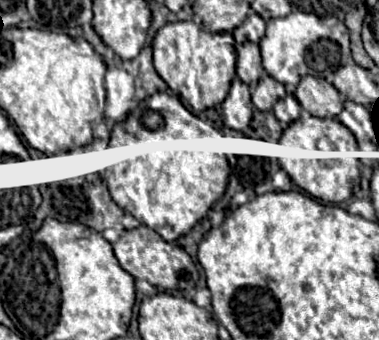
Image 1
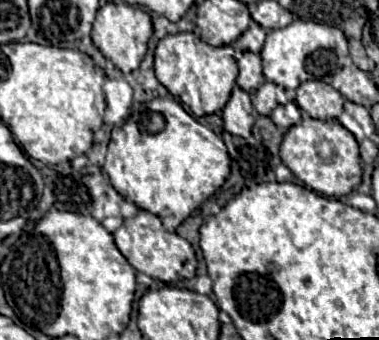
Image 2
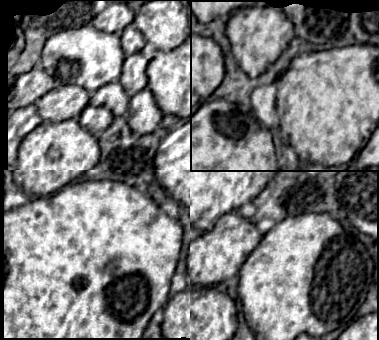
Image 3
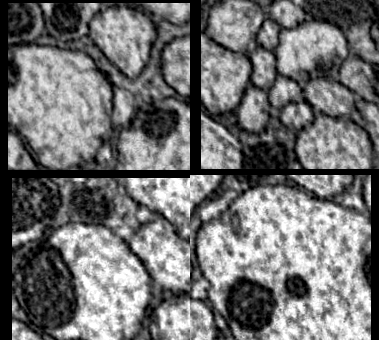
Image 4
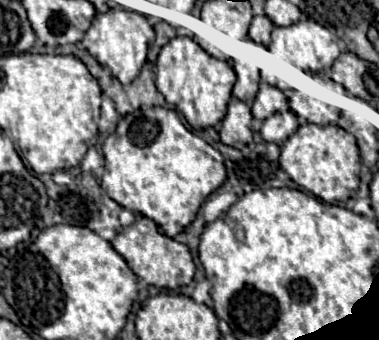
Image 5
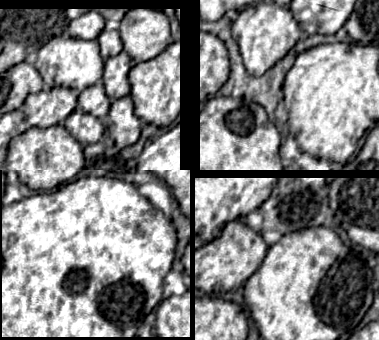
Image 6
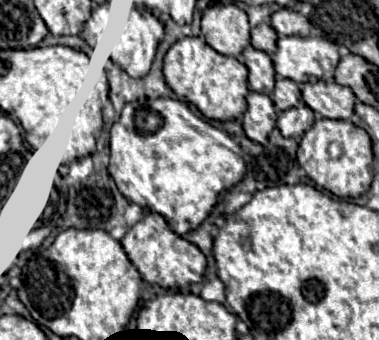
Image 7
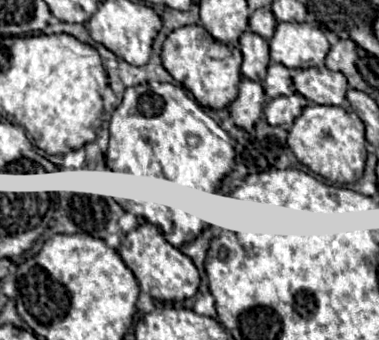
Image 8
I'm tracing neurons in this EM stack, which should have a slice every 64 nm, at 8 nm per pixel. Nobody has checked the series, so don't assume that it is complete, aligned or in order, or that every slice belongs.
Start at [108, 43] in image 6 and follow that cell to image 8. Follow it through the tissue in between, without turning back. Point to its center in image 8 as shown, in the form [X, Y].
[263, 22]

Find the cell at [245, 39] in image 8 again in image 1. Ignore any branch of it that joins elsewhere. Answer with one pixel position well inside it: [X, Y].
[249, 63]

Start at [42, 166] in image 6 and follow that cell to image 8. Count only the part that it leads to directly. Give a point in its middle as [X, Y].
[333, 141]

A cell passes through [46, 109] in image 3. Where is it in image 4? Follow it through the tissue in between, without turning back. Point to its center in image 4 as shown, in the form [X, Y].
[328, 97]

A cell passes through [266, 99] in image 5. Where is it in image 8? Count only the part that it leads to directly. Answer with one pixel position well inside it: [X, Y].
[279, 83]

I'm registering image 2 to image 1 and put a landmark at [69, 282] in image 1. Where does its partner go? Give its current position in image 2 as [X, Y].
[69, 274]

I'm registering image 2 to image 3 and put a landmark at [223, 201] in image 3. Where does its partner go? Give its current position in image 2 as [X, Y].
[152, 200]

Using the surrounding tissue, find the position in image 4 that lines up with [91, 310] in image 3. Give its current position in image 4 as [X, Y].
[286, 313]

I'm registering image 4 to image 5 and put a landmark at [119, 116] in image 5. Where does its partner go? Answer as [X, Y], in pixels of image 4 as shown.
[132, 109]

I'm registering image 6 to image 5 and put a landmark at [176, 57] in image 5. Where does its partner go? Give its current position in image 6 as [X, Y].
[209, 50]

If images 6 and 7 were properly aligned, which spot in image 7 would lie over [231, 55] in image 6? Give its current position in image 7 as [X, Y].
[161, 58]

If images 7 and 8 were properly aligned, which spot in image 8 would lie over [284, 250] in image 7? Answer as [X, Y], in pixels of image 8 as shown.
[275, 261]

